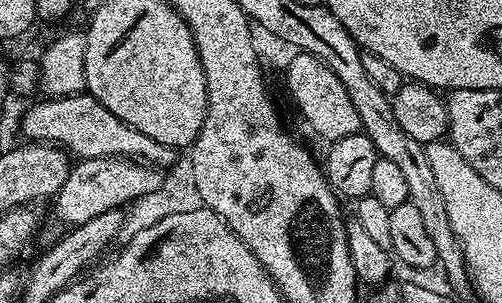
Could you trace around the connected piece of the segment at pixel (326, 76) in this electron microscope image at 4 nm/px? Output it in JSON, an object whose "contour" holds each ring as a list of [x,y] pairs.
{"contour":[[[294,51],[289,65],[285,68],[285,88],[293,99],[295,107],[301,111],[303,119],[309,123],[309,128],[317,136],[322,136],[325,142],[332,142],[339,138],[347,138],[347,134],[355,134],[361,131],[359,114],[351,103],[351,94],[343,82],[319,58],[315,58],[309,52]]]}

